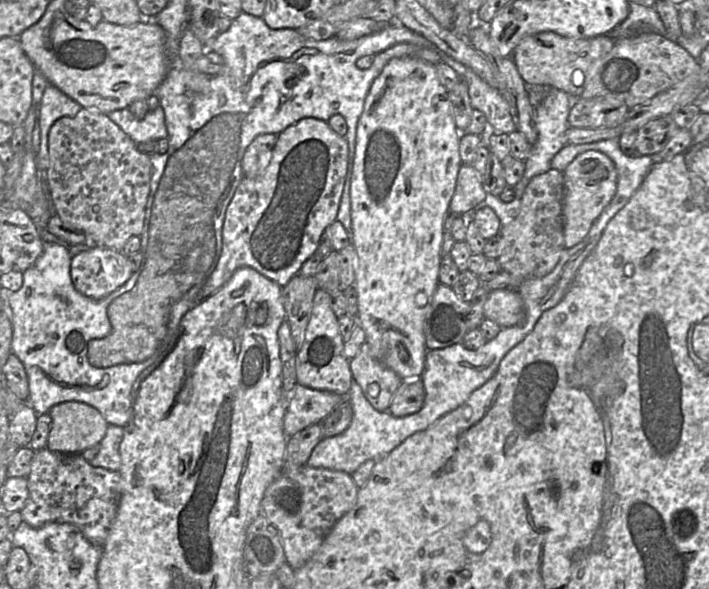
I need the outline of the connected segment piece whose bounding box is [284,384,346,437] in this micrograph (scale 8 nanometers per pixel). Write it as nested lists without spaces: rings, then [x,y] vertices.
[[[297,384],[285,409],[285,433],[291,437],[308,426],[322,423],[345,397]]]

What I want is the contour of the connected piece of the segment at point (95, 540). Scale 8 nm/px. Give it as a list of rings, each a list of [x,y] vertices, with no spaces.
[[[45,447],[34,452],[27,482],[29,495],[21,510],[24,522],[34,528],[47,523],[73,524],[89,542],[103,547],[122,494],[118,471],[94,467],[81,454],[62,454]]]

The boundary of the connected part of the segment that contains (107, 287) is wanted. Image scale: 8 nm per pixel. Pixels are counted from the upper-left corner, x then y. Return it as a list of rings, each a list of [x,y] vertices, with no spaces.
[[[89,247],[72,257],[71,280],[82,295],[101,299],[125,284],[133,271],[120,251],[104,247]]]

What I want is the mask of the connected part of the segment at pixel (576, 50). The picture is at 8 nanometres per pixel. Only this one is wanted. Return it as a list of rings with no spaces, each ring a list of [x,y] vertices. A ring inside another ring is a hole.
[[[545,31],[522,39],[511,58],[528,86],[549,86],[577,97],[583,91],[584,72],[594,60],[609,52],[614,42],[615,39],[607,35],[575,39]]]

